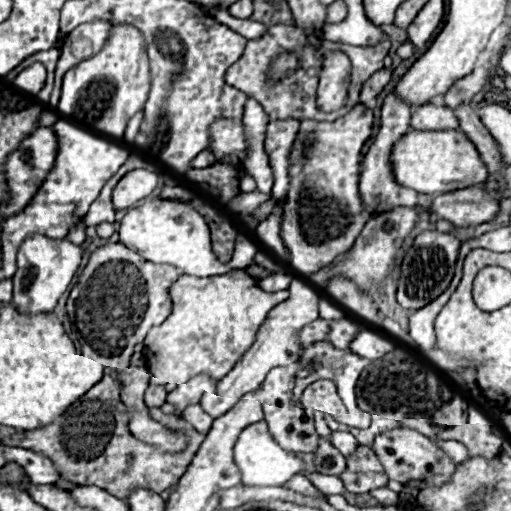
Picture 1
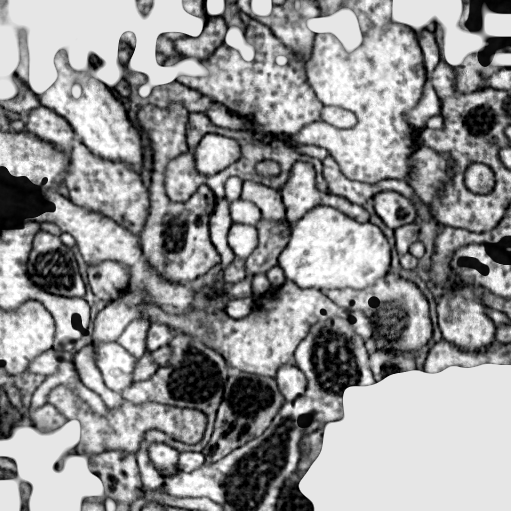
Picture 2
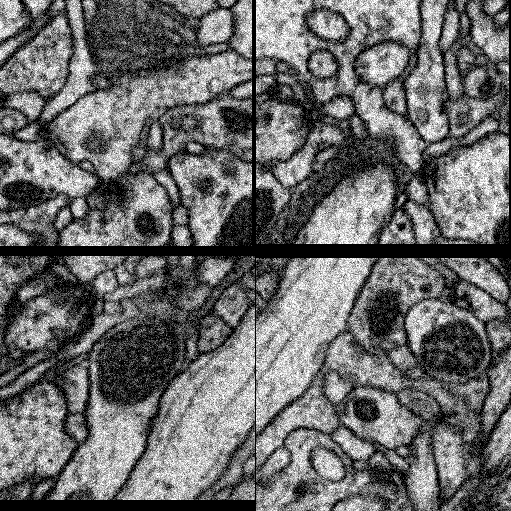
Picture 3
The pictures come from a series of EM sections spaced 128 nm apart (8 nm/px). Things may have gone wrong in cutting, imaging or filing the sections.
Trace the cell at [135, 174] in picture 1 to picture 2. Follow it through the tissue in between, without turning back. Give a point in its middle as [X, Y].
[393, 209]

